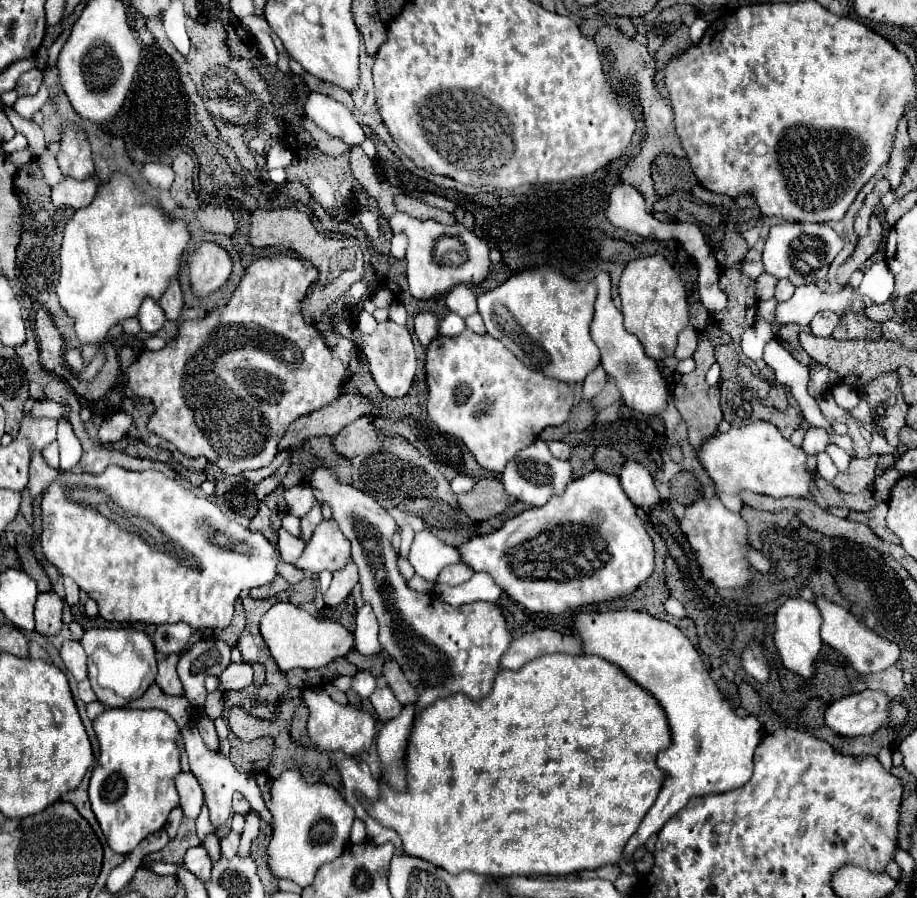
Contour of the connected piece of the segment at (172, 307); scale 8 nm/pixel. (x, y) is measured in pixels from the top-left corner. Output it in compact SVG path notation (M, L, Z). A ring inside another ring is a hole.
M170 279L166 293L160 297L160 307L164 309L164 313L166 313L168 319L178 319L182 305L184 305L184 301L182 301L180 283L176 279Z

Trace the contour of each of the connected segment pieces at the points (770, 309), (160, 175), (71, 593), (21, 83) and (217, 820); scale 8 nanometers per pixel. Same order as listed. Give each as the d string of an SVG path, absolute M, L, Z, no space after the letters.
M768 299L768 301L760 301L758 303L758 315L766 321L772 321L774 319L774 309L776 309L778 301L776 299Z
M146 163L140 169L142 179L146 179L154 189L158 191L168 191L174 183L174 171L170 165L162 165L162 163Z
M64 577L64 591L66 591L66 603L70 603L70 605L74 605L74 603L78 603L78 593L80 593L80 589L78 589L78 585L72 581L72 579L68 579L68 577Z
M30 69L24 75L20 75L16 83L16 93L18 95L34 95L42 83L42 71L40 69Z
M192 725L184 727L182 735L184 735L184 741L186 741L186 753L188 753L188 759L190 759L190 771L202 783L204 799L206 799L206 805L210 809L210 821L212 821L214 831L218 831L222 825L226 825L228 819L232 817L232 795L234 795L234 791L240 791L247 796L251 808L257 811L262 816L262 819L272 827L272 816L265 806L260 788L254 781L254 777L240 773L222 753L210 751L206 747L206 743L202 741L202 737L200 737L196 727L192 727Z

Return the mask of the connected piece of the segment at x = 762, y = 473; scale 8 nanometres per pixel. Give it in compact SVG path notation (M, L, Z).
M752 421L750 425L730 429L728 433L718 433L710 437L700 449L700 463L714 481L718 495L724 506L734 513L740 513L743 504L739 498L742 489L770 495L770 497L806 497L812 499L812 483L816 481L816 471L806 467L808 455L802 447L796 447L786 439L780 429L768 421Z

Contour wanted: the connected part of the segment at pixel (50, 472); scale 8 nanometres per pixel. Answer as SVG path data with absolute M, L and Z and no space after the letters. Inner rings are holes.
M36 453L32 457L32 463L30 463L30 483L28 483L28 489L30 489L30 495L36 497L40 495L50 481L56 481L56 477L60 475L60 469L52 469L46 465L44 457L40 453Z

